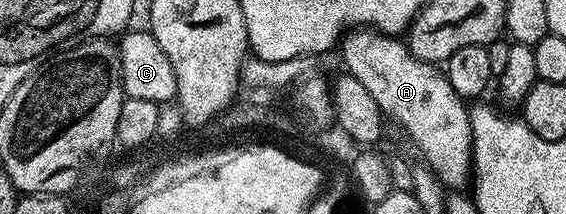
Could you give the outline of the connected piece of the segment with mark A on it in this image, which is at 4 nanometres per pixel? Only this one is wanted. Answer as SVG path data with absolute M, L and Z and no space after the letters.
M371 27L353 28L343 38L343 49L347 76L356 77L374 95L374 103L404 128L424 156L423 164L432 169L443 186L463 190L473 176L472 119L465 98L450 87L447 72L433 62L418 59L399 36L378 33Z

